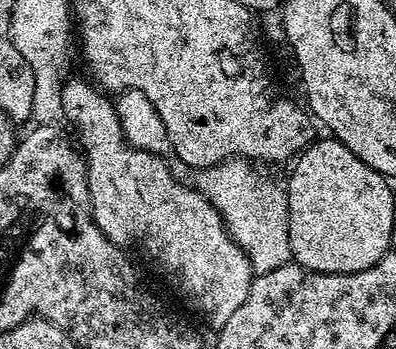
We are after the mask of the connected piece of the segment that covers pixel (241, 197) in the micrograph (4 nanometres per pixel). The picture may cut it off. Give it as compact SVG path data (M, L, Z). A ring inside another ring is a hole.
M232 158L194 173L194 187L219 211L231 241L247 255L252 273L275 271L292 263L287 229L287 189L258 172L254 163Z

